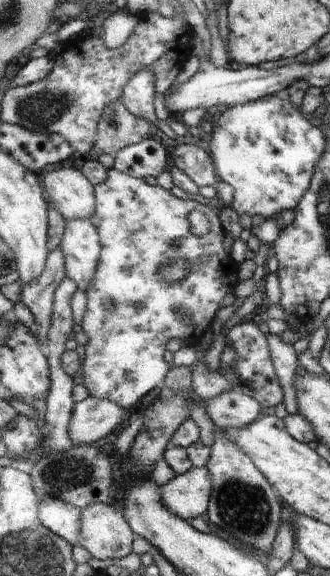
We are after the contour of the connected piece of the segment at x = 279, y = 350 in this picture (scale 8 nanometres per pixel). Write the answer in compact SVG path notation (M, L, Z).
M269 333L267 336L272 362L276 368L280 384L284 390L285 410L288 414L298 414L298 398L294 390L294 378L298 366L298 355L294 352L293 344L284 343L280 334Z

